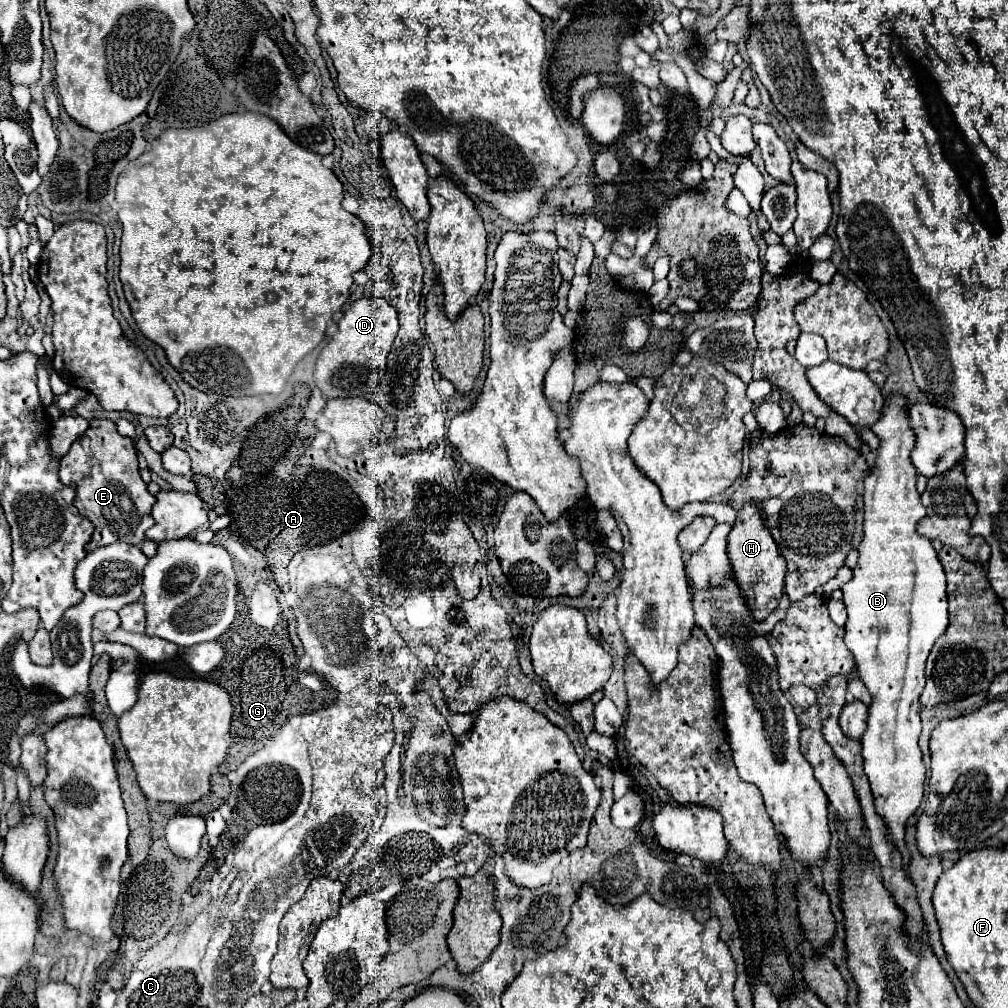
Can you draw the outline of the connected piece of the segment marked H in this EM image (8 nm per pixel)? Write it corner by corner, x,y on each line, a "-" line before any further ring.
747,502
743,510
737,514
737,520
727,538
727,550
735,582
741,586
741,596
745,598
745,604
749,606
753,620
765,620
777,608
783,596
783,578
787,572
787,564
769,530
765,530
759,510
755,508
755,502

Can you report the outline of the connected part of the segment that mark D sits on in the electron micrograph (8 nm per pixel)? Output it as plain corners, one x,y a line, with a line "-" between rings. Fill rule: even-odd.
361,298
351,304
337,324
337,332
321,350
315,364
315,384
325,398
367,396
373,392
387,368
387,354
399,330
397,310
385,298
-
343,382
343,394
341,394

